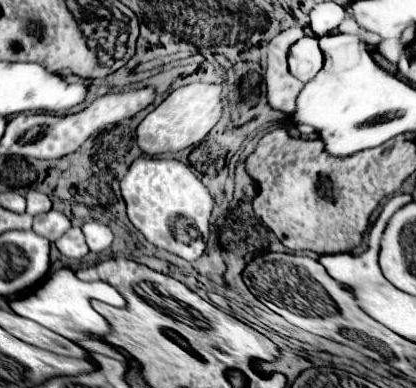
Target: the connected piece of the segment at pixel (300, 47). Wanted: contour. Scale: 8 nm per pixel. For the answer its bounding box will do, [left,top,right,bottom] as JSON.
[288,32,322,82]

